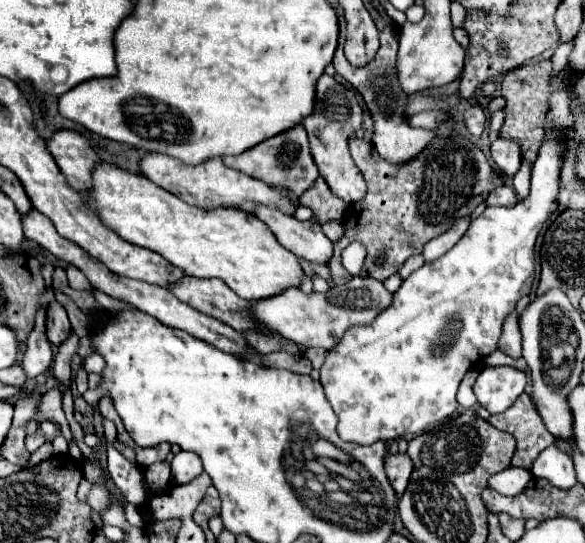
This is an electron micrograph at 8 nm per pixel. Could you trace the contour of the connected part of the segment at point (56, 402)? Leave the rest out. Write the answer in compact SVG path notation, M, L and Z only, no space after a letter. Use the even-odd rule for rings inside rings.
M55 385L51 391L47 391L43 395L43 401L39 405L39 413L35 415L35 419L29 421L27 433L33 433L37 429L37 425L39 425L39 421L43 421L43 419L49 419L49 421L59 423L61 433L65 435L67 441L71 441L71 429L69 429L69 423L65 419L63 407L61 407L61 391L59 391L59 385Z

